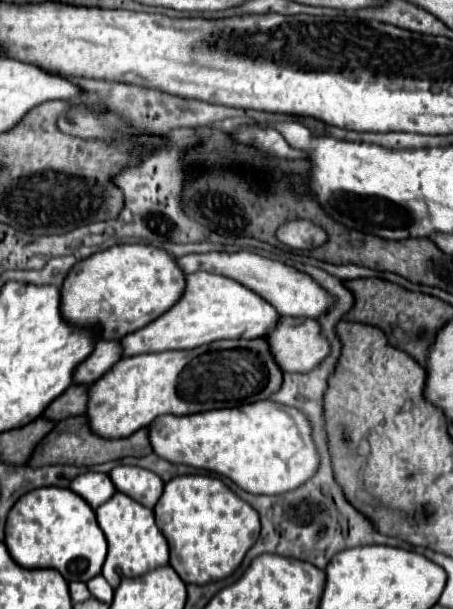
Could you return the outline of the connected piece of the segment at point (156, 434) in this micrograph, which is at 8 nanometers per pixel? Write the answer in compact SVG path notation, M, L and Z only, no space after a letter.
M272 400L188 416L156 416L148 426L156 456L230 478L252 494L282 494L304 484L318 468L310 422L302 412Z

